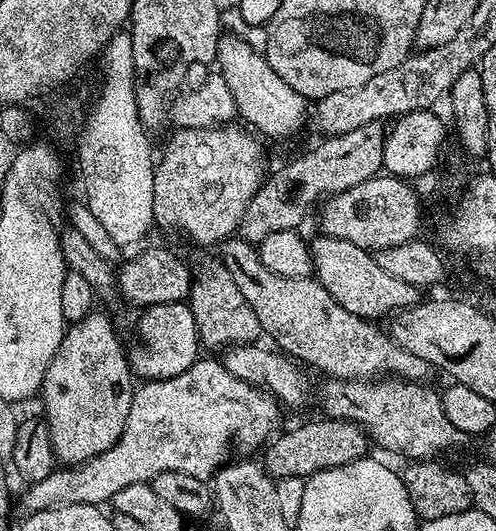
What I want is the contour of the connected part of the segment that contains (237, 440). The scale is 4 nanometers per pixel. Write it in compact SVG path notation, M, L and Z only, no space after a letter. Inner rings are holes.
M200 357L176 377L143 382L134 392L124 433L116 445L86 463L55 469L44 481L29 484L22 495L23 512L47 511L65 503L106 505L120 489L150 483L165 471L213 480L231 458L233 443L242 453L254 453L250 451L261 448L275 434L278 411L280 404L270 392L228 373L217 358Z

